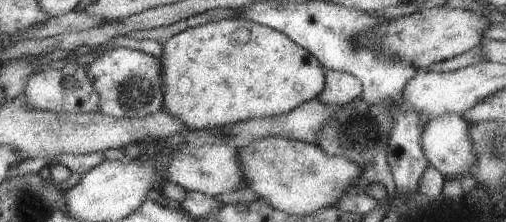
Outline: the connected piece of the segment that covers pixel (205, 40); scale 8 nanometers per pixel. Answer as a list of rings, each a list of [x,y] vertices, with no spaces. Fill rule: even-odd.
[[[241,17],[189,27],[169,38],[162,48],[162,108],[187,129],[219,130],[255,117],[287,114],[302,102],[316,98],[324,87],[324,68],[312,54],[280,30]]]

